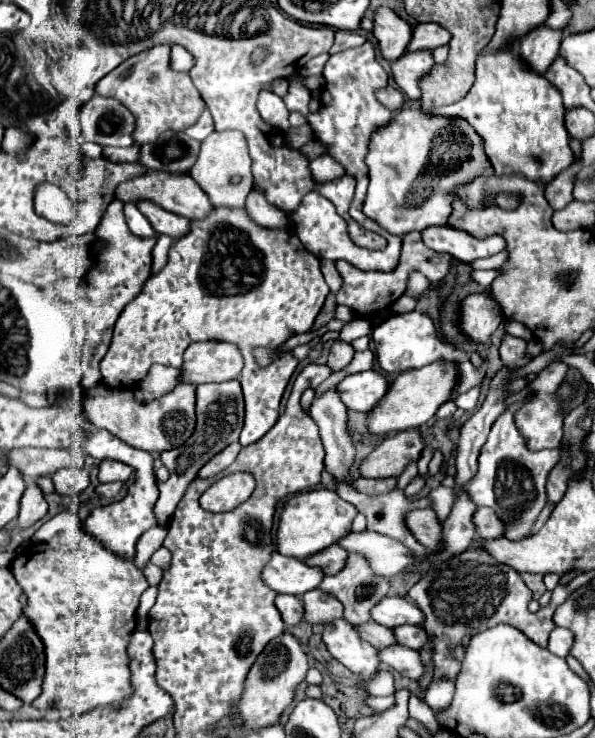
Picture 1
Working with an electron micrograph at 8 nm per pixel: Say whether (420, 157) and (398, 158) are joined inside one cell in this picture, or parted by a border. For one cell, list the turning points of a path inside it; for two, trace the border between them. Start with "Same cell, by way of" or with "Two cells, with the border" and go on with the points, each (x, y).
Same cell, by way of (409, 155)

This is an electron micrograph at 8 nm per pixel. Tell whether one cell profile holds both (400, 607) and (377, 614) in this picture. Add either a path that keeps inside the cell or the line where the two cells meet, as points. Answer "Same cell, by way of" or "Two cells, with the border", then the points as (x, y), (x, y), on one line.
Same cell, by way of (387, 608)

